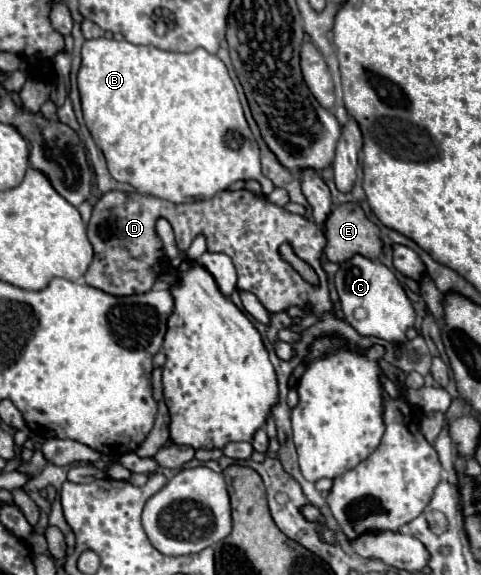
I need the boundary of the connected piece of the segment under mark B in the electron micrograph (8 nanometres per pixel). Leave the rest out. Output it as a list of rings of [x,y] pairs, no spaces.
[[[97,38],[97,40],[85,40],[83,48],[81,48],[81,68],[77,74],[77,86],[79,86],[79,94],[81,94],[81,106],[83,106],[83,118],[85,124],[95,140],[95,144],[101,148],[109,174],[117,180],[117,182],[125,182],[131,184],[137,192],[141,194],[149,194],[149,196],[157,196],[169,202],[197,202],[197,200],[209,200],[213,198],[217,192],[227,190],[233,182],[237,180],[257,180],[263,186],[263,194],[271,194],[273,192],[273,182],[269,182],[269,178],[265,178],[261,174],[261,162],[259,162],[259,148],[257,142],[249,130],[249,124],[243,116],[243,108],[235,90],[235,84],[227,72],[227,66],[215,56],[209,54],[207,50],[193,50],[193,52],[165,52],[159,50],[155,46],[135,46],[127,40],[107,40],[107,38]]]

